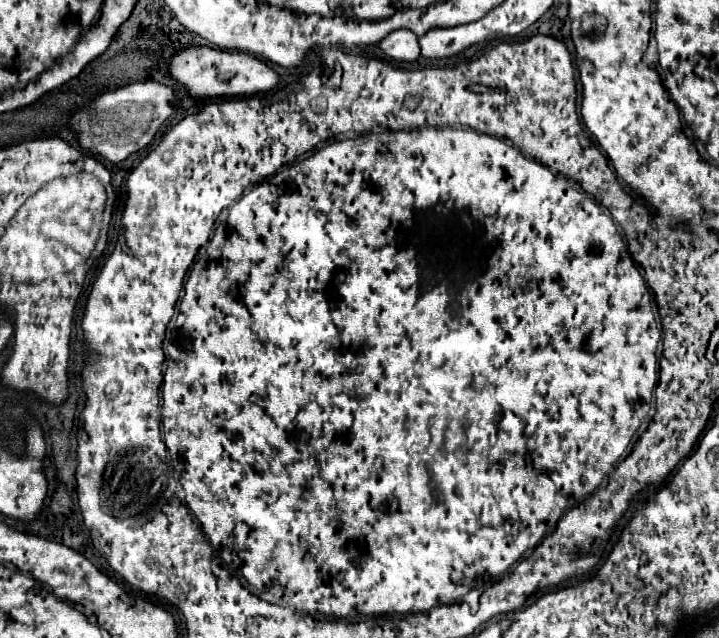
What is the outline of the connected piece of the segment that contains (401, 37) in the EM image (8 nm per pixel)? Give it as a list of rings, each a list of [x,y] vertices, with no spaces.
[[[395,30],[391,34],[387,34],[381,42],[379,42],[379,48],[395,58],[395,60],[405,60],[405,62],[413,62],[419,58],[419,42],[417,42],[417,36],[413,32],[407,32],[407,30]]]

